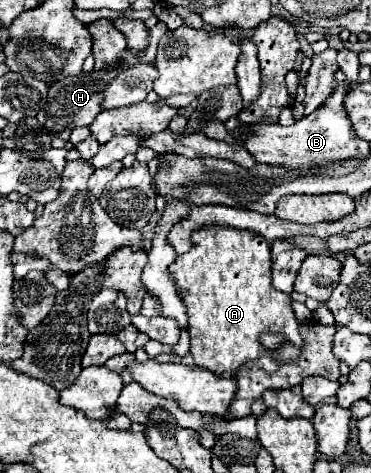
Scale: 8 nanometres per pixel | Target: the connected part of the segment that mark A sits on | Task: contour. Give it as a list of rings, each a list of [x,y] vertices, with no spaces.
[[[207,227],[193,233],[193,247],[189,253],[179,255],[171,267],[171,275],[175,277],[175,287],[179,289],[181,301],[187,307],[189,315],[189,335],[191,335],[191,355],[197,367],[209,369],[215,375],[235,377],[239,367],[247,361],[259,359],[263,351],[259,337],[261,333],[275,333],[285,337],[285,343],[279,345],[271,355],[279,363],[293,363],[303,347],[303,339],[299,335],[299,323],[291,309],[291,297],[277,291],[271,283],[271,249],[269,243],[255,235],[253,231],[239,231],[233,227]]]

